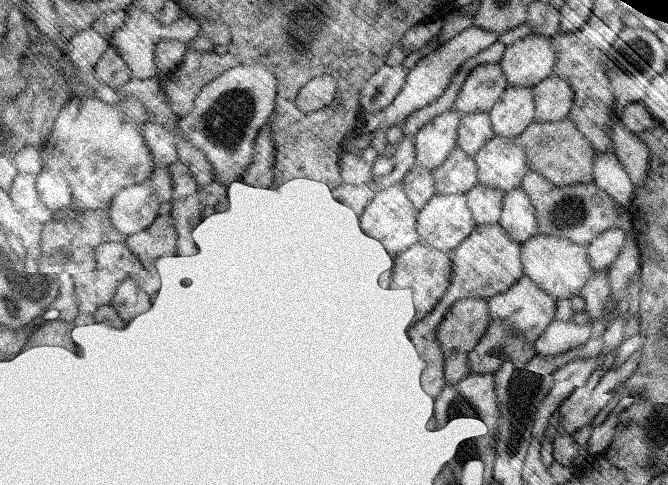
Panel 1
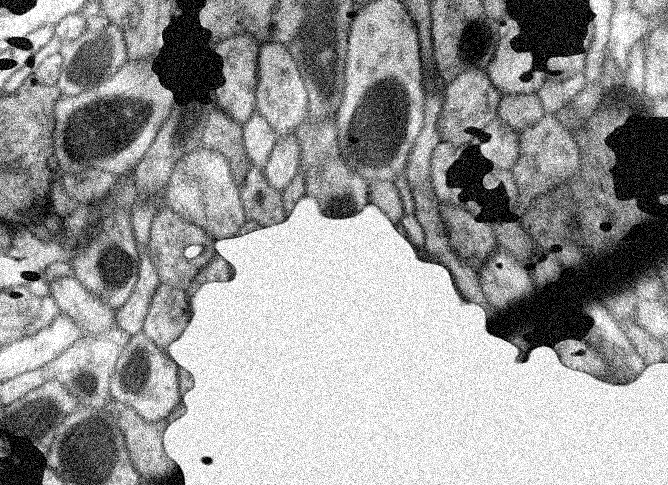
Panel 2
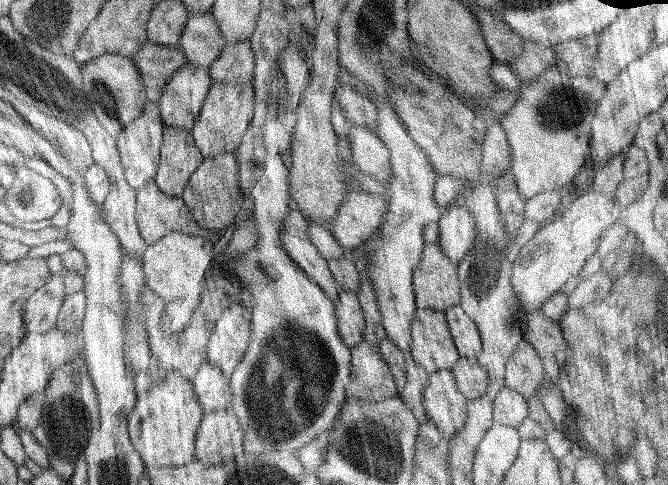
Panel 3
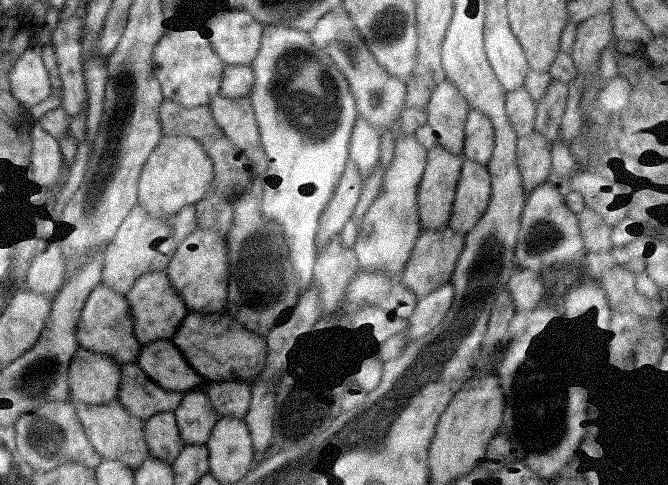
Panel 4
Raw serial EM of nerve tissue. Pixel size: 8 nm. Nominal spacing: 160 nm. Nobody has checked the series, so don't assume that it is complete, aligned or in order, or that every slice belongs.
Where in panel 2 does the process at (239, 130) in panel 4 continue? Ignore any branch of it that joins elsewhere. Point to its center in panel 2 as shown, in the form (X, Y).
(282, 166)

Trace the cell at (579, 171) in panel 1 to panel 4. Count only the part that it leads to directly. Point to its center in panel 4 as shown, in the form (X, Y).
(117, 435)

